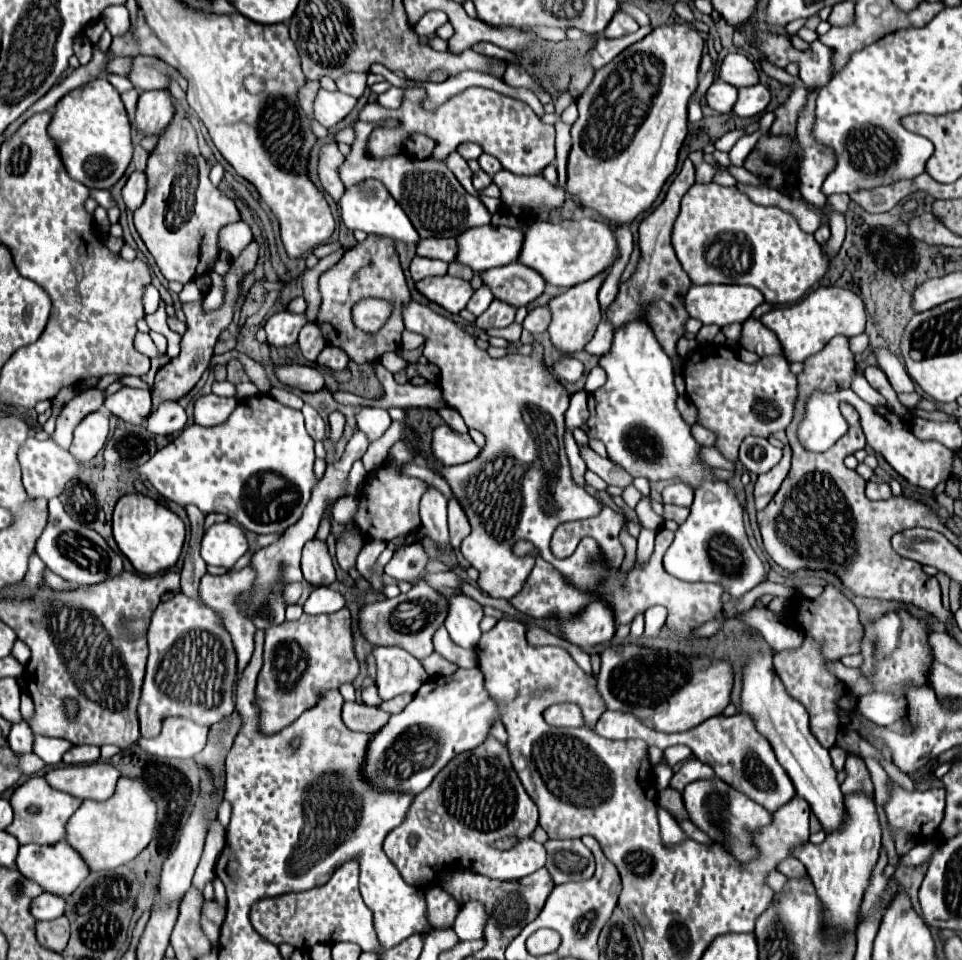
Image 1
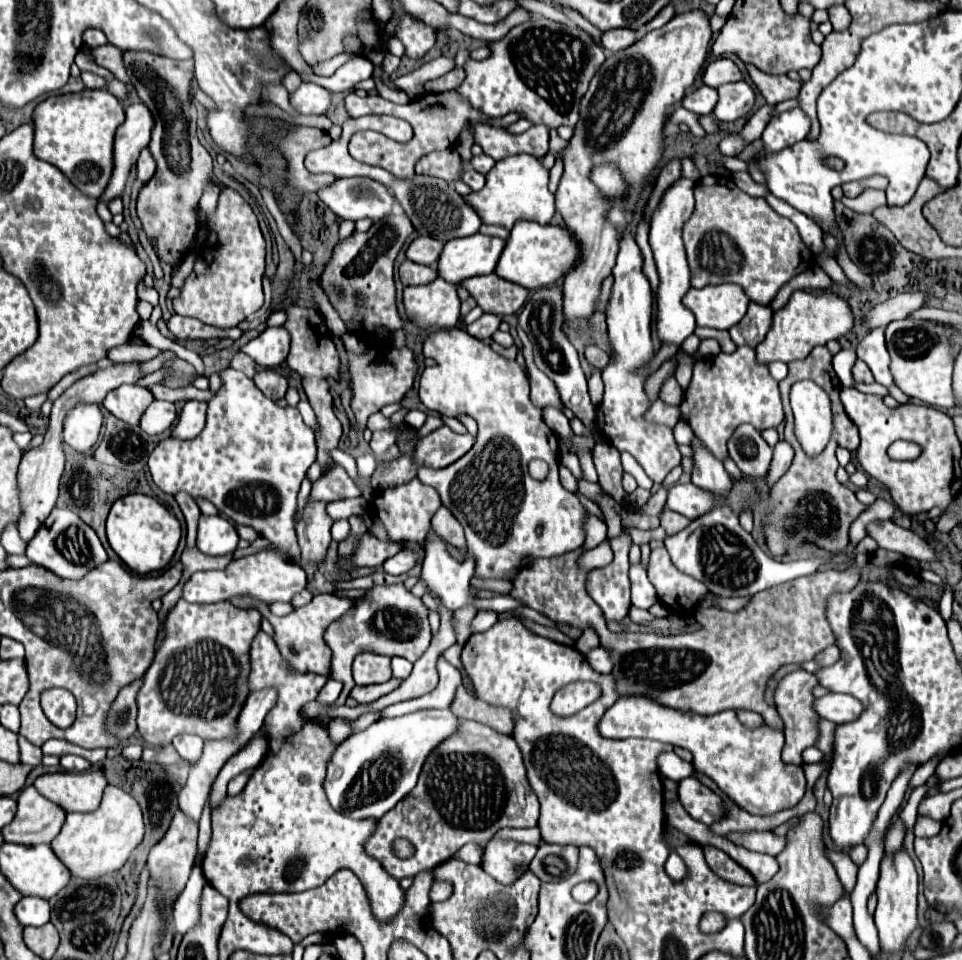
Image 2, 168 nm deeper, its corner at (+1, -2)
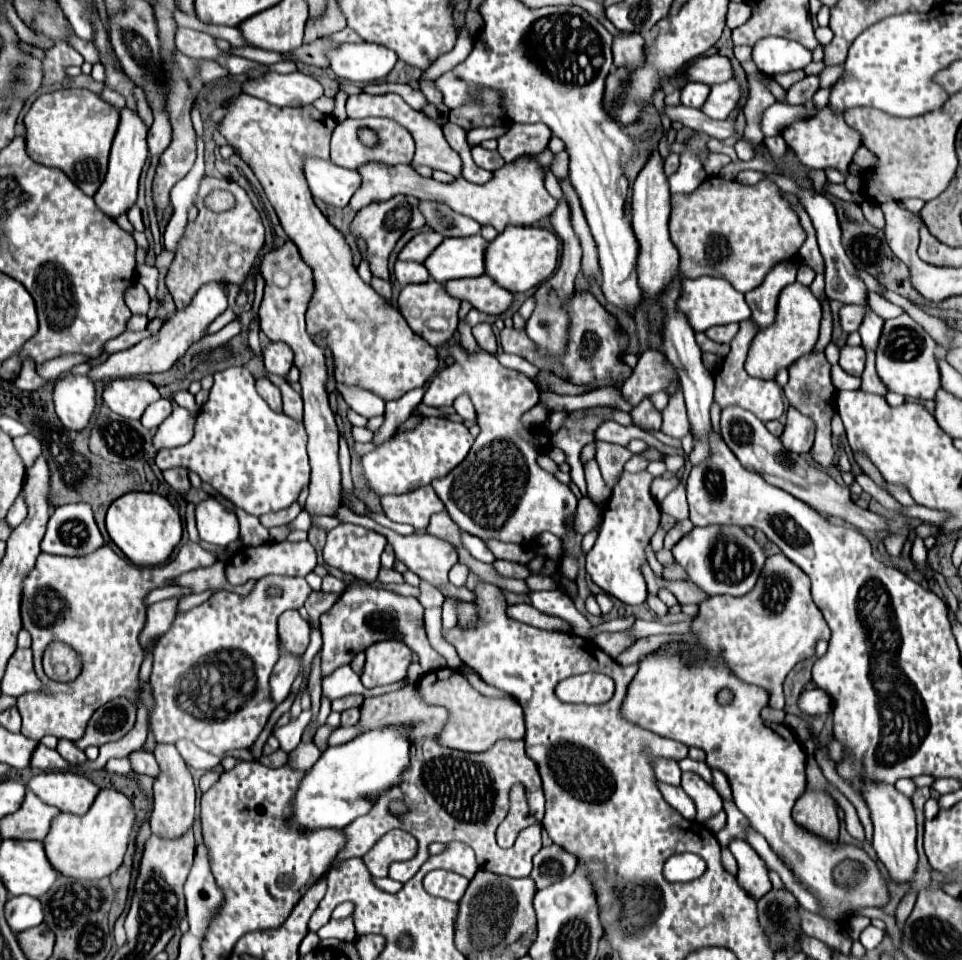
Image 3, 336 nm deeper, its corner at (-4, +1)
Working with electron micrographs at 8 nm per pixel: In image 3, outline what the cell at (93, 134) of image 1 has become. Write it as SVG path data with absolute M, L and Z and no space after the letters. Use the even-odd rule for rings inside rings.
M59 89L39 95L25 119L25 149L35 163L61 169L89 197L99 189L109 149L119 125L119 111L87 89Z

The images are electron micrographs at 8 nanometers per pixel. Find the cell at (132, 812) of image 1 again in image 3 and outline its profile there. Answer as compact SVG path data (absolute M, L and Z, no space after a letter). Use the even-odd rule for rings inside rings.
M103 789L95 797L91 809L85 815L67 815L59 813L51 821L51 829L43 839L45 855L51 867L71 879L103 879L109 877L123 861L131 829L135 825L135 813L131 801L115 791Z

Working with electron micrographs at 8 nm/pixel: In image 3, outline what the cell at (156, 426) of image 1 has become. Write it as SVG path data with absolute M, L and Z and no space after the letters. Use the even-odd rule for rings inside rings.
M159 399L159 401L151 403L151 405L145 409L145 413L143 413L143 417L141 417L141 423L143 423L143 427L147 427L147 429L155 429L155 427L159 427L159 423L161 423L163 419L167 419L167 415L171 415L171 401Z

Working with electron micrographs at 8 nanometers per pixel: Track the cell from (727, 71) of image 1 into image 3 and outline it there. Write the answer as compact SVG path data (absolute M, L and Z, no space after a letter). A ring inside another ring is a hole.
M713 55L713 57L699 57L695 59L687 69L685 69L685 79L687 81L699 81L705 85L715 85L723 83L733 77L731 63L727 57Z

